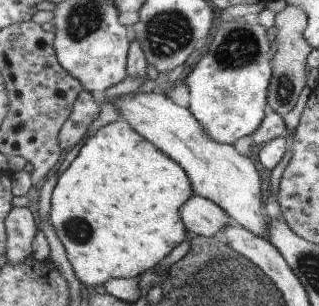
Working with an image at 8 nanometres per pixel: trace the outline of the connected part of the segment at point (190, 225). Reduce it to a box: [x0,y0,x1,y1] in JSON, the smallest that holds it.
[181,194,233,238]

